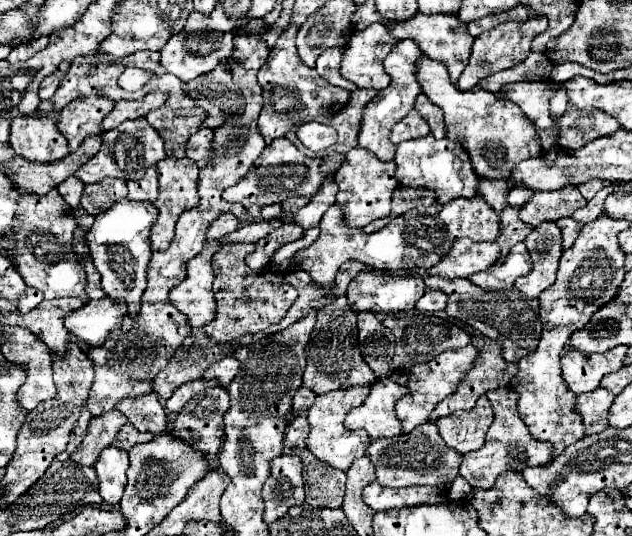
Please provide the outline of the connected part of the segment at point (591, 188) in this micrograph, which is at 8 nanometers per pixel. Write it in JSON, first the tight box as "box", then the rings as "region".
{"box":[579,181,605,201],"region":[[[589,181],[589,183],[581,185],[581,187],[579,187],[579,191],[581,191],[581,195],[583,195],[587,201],[591,201],[591,199],[595,197],[595,193],[597,193],[597,191],[601,191],[603,187],[605,187],[605,183],[603,183],[603,181]]]}

